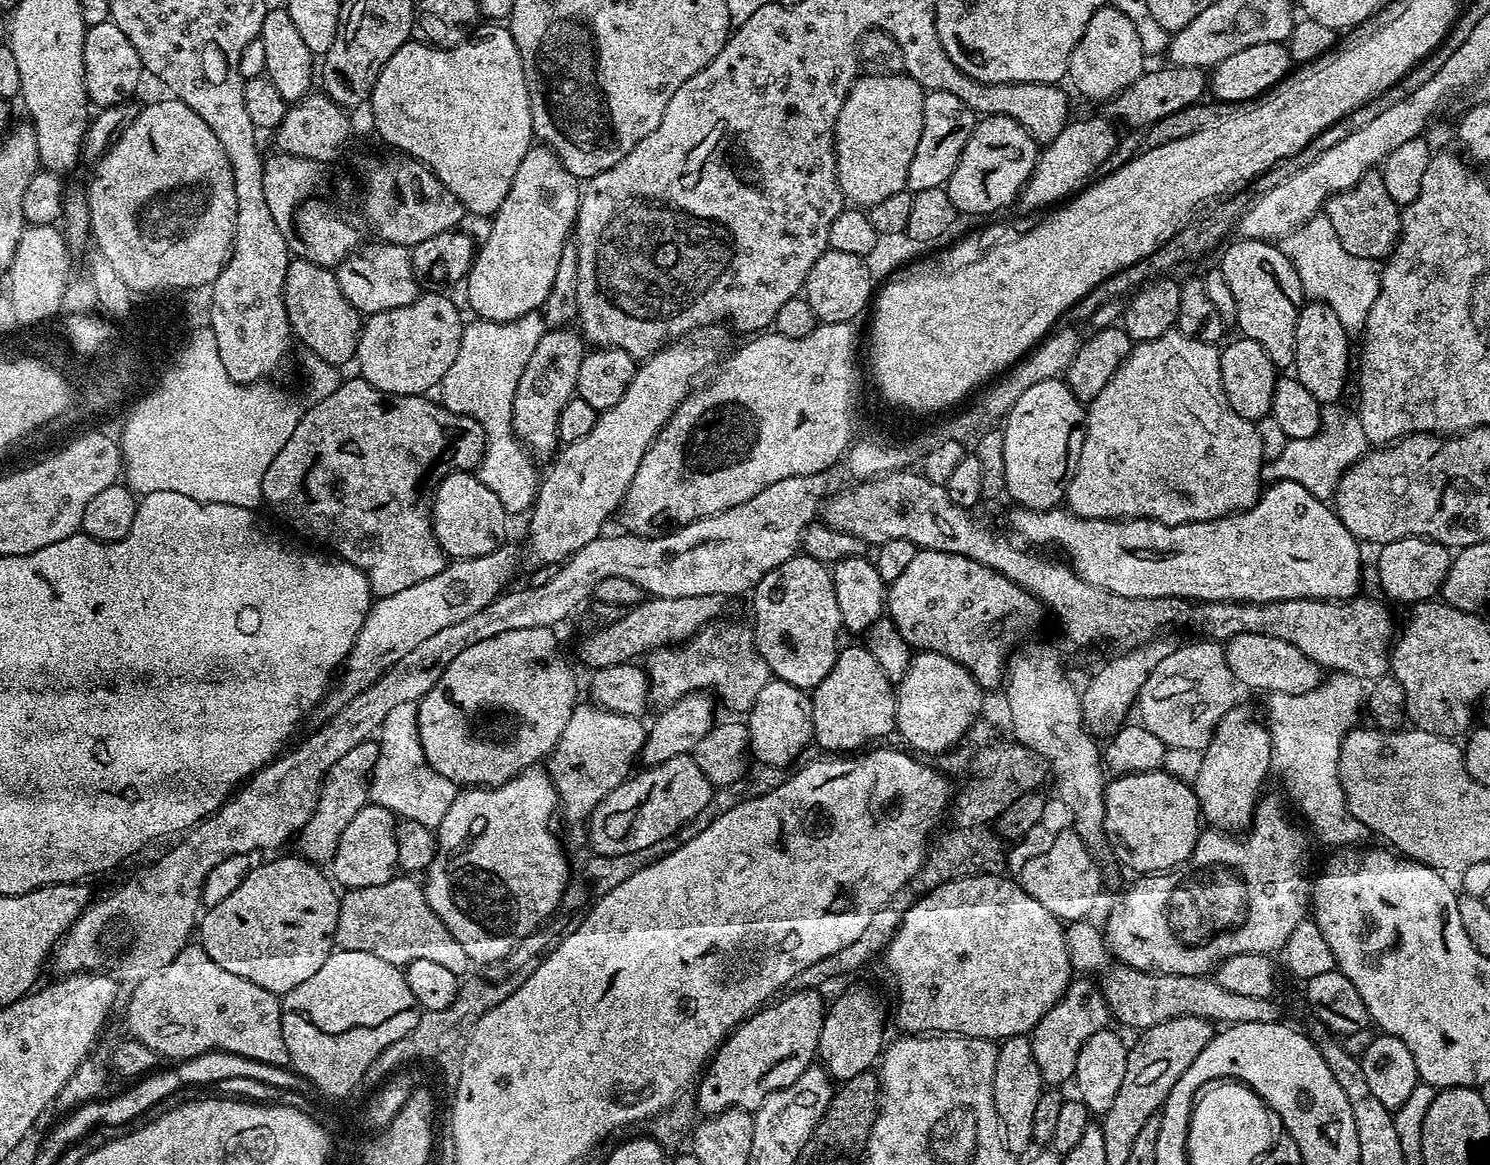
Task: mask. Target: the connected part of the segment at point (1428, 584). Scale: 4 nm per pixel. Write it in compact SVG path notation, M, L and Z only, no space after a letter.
M1407 536L1389 544L1381 544L1377 552L1380 553L1376 556L1376 576L1380 579L1381 590L1385 592L1383 595L1389 601L1401 600L1405 606L1433 599L1444 587L1444 579L1453 558L1453 553L1443 544L1421 536Z

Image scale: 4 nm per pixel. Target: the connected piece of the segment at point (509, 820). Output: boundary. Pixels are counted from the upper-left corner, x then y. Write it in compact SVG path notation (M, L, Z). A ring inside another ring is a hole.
M544 766L523 768L505 784L465 787L450 802L450 810L446 810L446 818L436 832L436 857L430 862L422 887L430 910L458 938L469 961L487 966L505 960L561 907L560 899L568 888L568 856L552 829L556 812L558 816L556 788Z

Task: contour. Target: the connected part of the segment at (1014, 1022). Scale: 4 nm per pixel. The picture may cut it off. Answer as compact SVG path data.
M997 874L995 876L967 876L940 884L936 888L923 893L907 909L903 909L900 924L896 933L892 935L891 942L882 953L882 961L888 967L892 980L896 983L896 1020L900 1023L900 1032L904 1034L955 1034L958 1036L969 1036L970 1038L982 1038L993 1042L1003 1042L1012 1036L1028 1036L1036 1023L1054 1005L1063 998L1068 990L1069 984L1074 979L1074 969L1070 962L1070 954L1064 937L1065 925L1042 902L1030 898L1024 887L1015 879L1007 880L1007 875Z

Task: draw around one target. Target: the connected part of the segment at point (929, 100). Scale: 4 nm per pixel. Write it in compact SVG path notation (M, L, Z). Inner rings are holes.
M928 92L925 95L922 138L918 138L918 150L914 150L914 162L910 162L908 175L908 188L912 192L947 185L950 174L954 174L954 166L958 166L958 158L976 127L977 119L977 113L968 108L962 98L954 98L954 94Z

